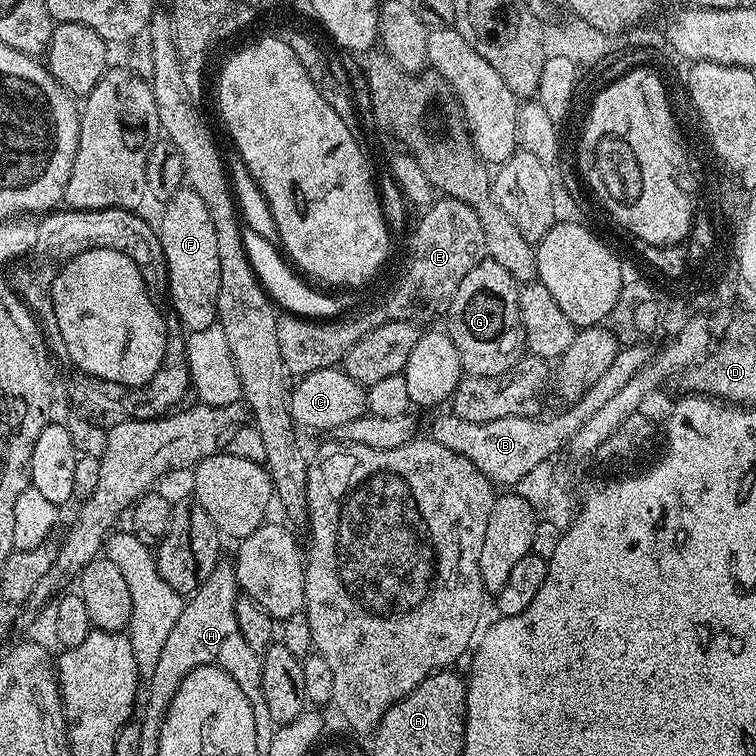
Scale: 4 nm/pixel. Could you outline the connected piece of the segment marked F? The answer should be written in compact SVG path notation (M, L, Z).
M187 186L175 192L165 208L158 231L166 254L171 311L188 332L206 330L206 326L217 323L219 264L214 224L202 198Z

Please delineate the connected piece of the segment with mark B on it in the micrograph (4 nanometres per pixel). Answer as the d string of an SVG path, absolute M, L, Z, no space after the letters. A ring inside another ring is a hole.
M647 343L620 346L617 350L617 357L611 363L606 374L599 378L598 382L590 386L575 403L569 403L557 416L552 416L549 420L534 416L519 416L518 418L494 418L494 422L466 422L462 418L451 414L436 416L432 420L431 439L436 440L442 446L470 458L482 474L491 480L493 485L509 484L515 486L520 479L525 477L530 470L539 464L551 461L552 455L559 448L563 449L568 440L578 430L582 430L582 422L587 422L590 414L603 406L609 398L614 398L642 366L646 366L650 359Z

